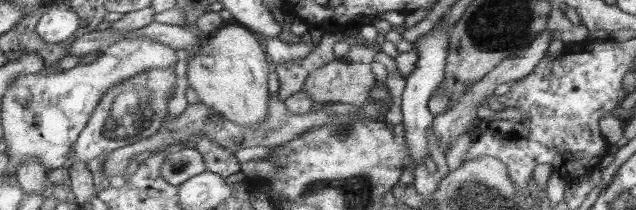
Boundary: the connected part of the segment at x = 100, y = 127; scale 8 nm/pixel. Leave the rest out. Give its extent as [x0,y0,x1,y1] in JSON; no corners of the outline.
[74,68,176,164]

